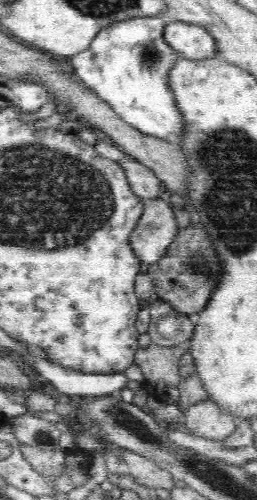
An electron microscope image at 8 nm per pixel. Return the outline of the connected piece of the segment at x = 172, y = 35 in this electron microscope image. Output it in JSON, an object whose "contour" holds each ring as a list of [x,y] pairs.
{"contour":[[[181,21],[167,22],[164,41],[183,59],[203,60],[218,57],[216,40],[204,26]]]}

